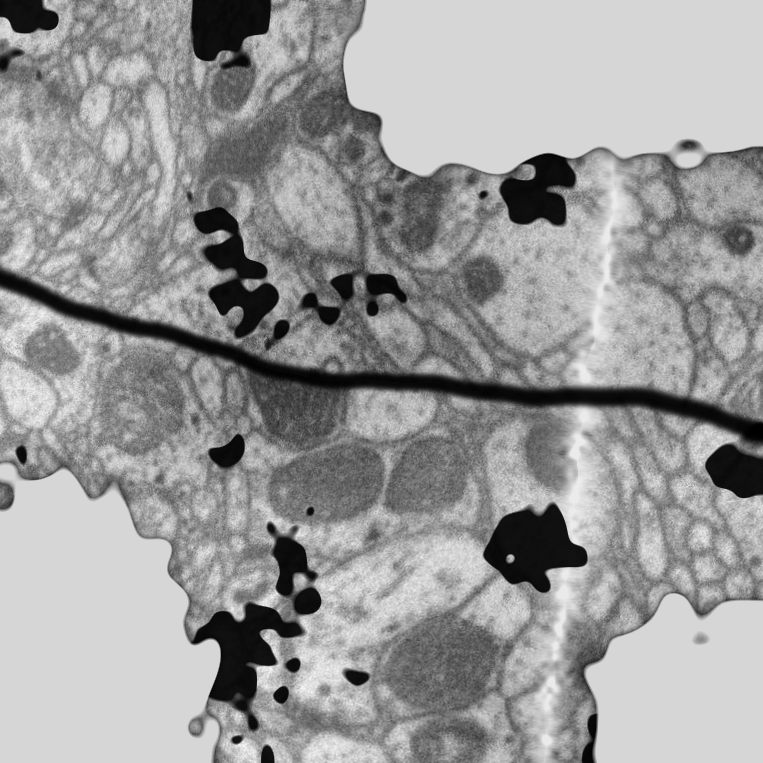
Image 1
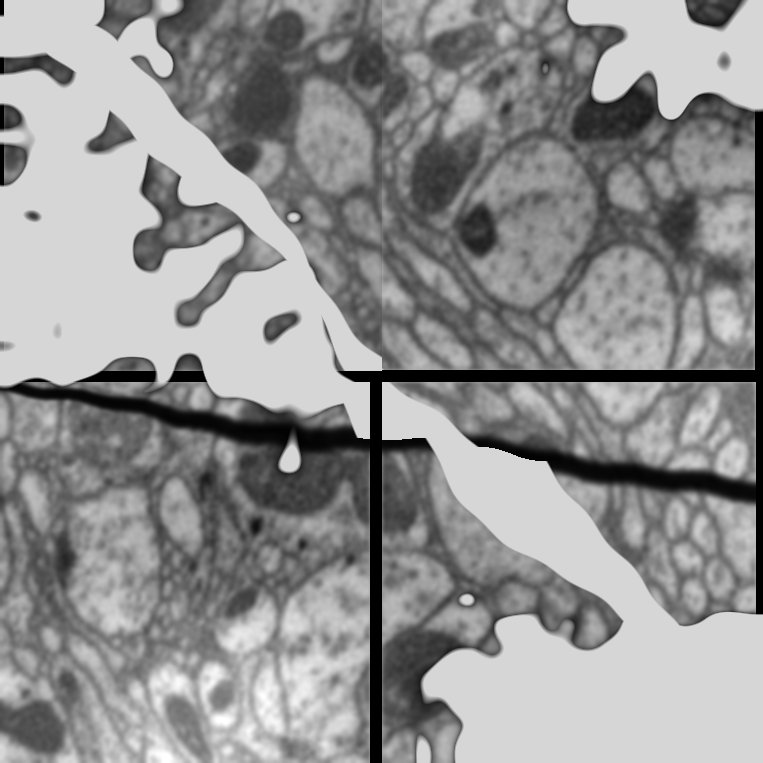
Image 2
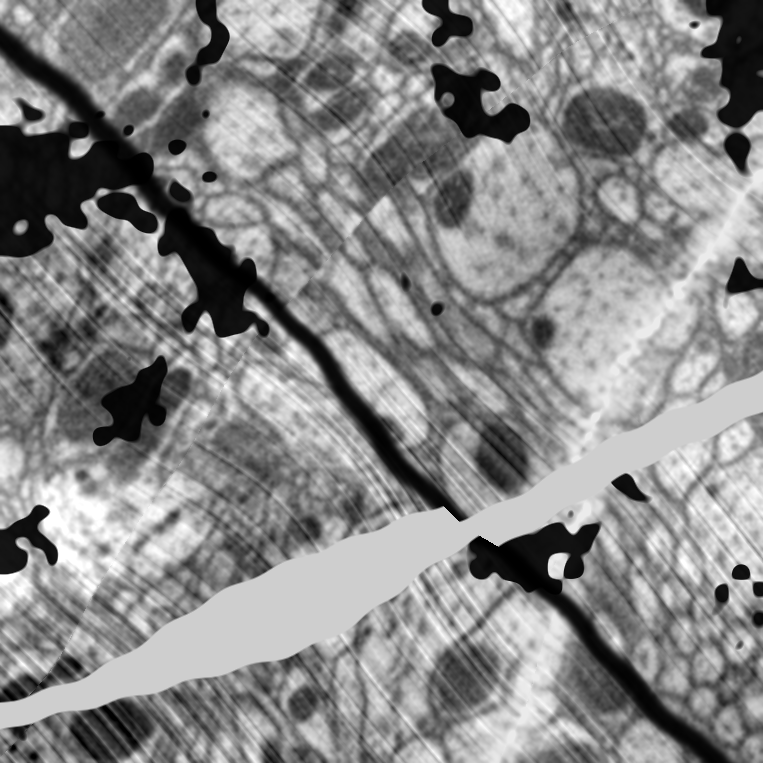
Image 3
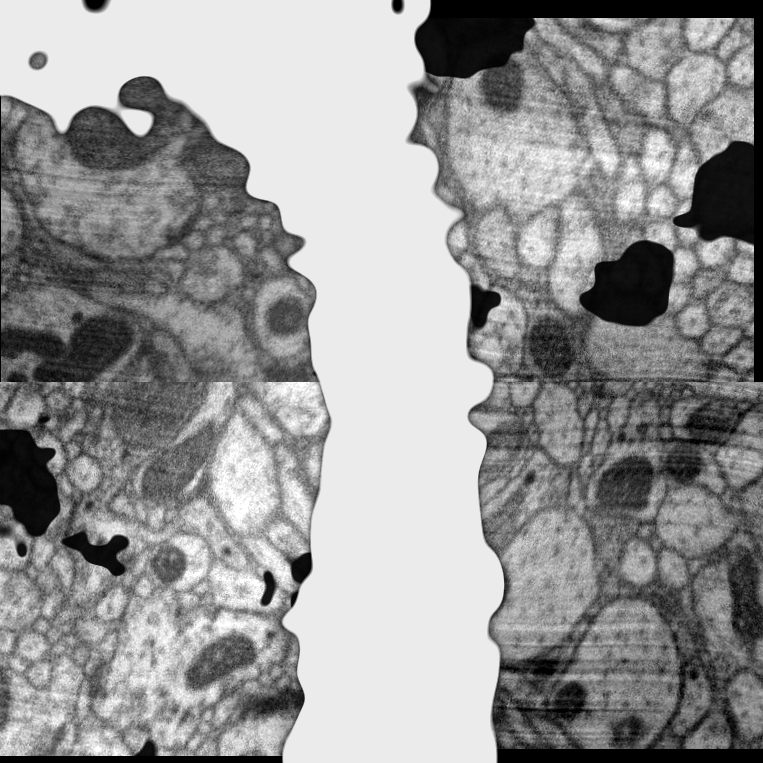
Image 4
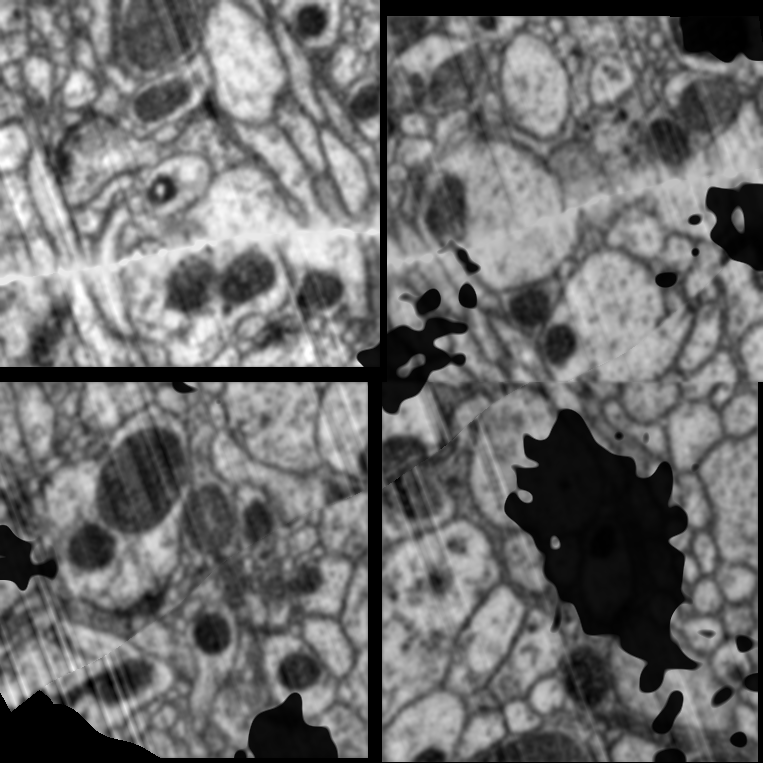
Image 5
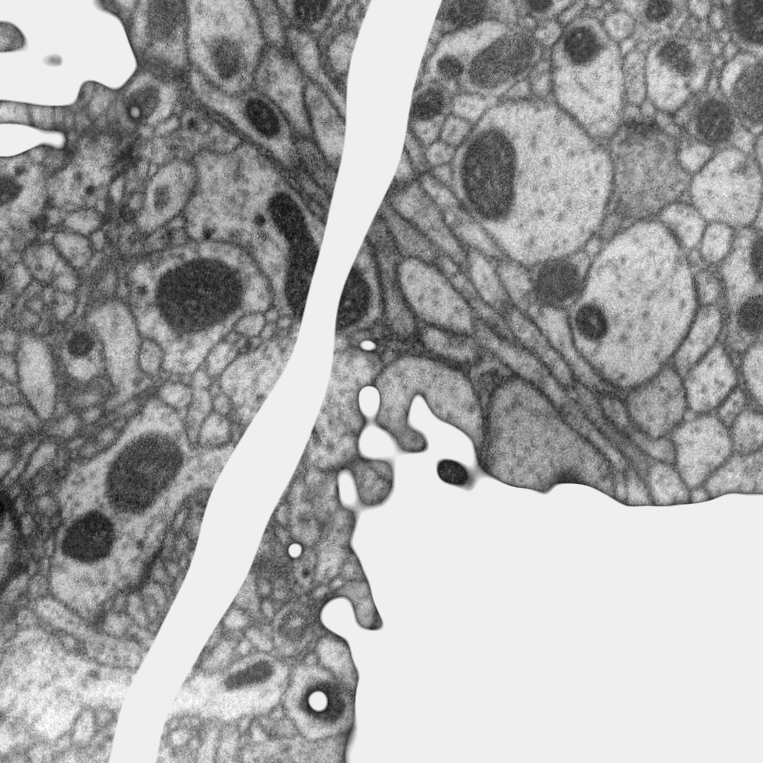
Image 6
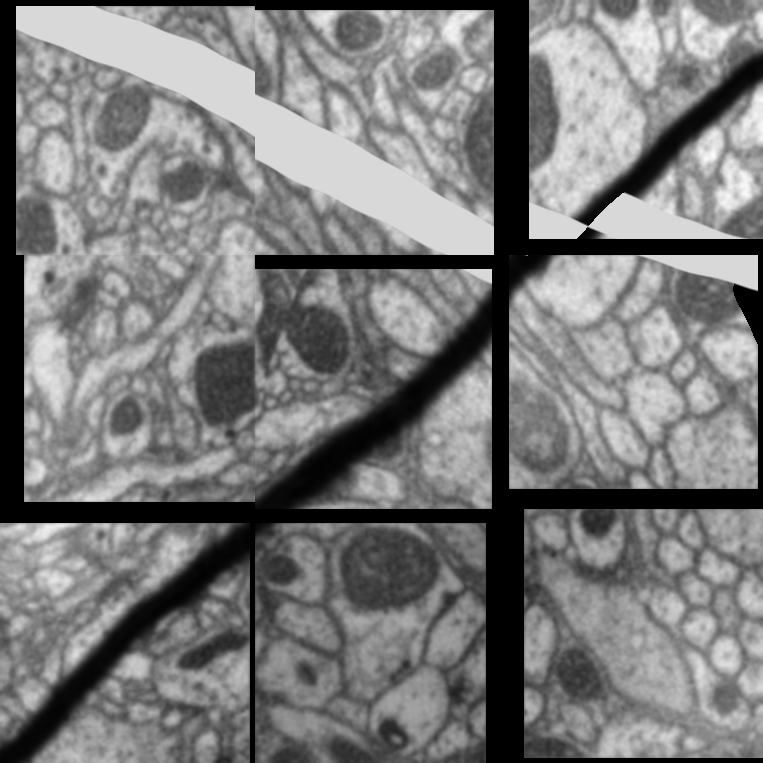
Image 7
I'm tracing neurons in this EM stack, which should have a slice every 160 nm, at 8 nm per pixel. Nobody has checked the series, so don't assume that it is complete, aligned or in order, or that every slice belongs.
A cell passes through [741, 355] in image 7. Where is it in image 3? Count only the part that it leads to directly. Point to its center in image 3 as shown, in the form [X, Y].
[737, 312]

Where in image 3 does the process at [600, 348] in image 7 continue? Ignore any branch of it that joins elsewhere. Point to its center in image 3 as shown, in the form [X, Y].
[635, 395]

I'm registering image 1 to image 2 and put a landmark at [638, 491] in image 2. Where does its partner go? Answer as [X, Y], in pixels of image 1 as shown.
[646, 500]

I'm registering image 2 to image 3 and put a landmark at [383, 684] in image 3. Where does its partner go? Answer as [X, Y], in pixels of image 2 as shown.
[313, 689]

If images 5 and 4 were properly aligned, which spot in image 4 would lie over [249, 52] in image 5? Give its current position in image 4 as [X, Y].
[237, 429]

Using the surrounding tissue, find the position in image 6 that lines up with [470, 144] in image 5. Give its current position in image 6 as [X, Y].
[516, 127]

